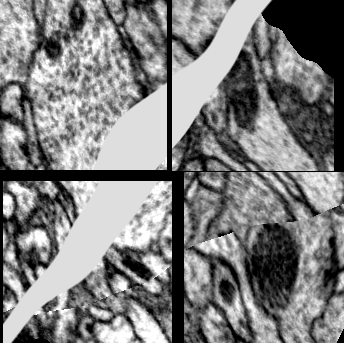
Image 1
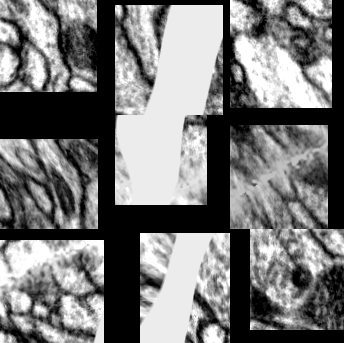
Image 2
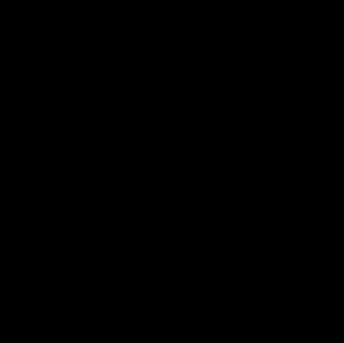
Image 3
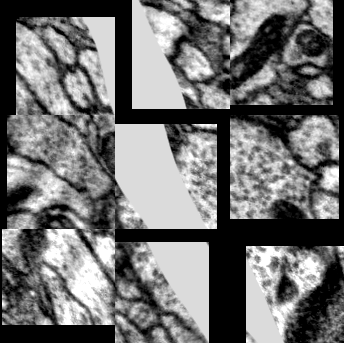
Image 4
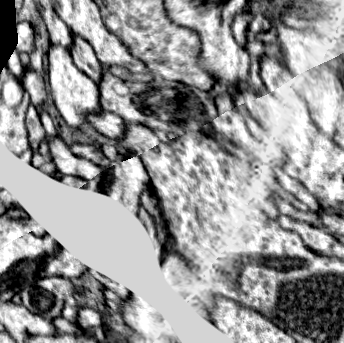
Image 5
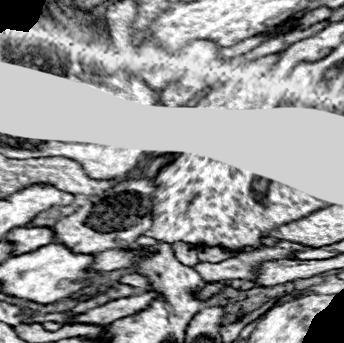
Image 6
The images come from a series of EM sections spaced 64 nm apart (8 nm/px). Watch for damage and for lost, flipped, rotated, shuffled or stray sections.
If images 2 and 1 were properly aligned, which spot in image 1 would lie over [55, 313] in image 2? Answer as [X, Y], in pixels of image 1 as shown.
[4, 158]

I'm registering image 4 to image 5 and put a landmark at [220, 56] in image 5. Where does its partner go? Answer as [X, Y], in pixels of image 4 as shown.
[79, 193]

